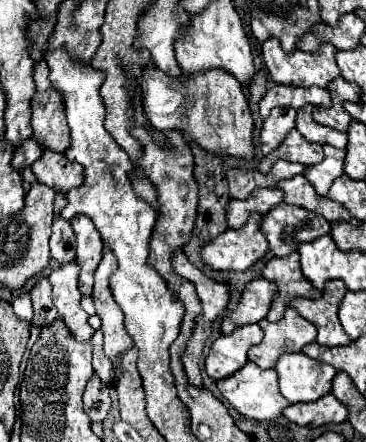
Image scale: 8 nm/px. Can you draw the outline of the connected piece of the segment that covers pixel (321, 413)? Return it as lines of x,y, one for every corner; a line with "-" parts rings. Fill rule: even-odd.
325,394
317,402
287,406
283,416
301,426
323,426
343,422
347,418
347,408
333,394

